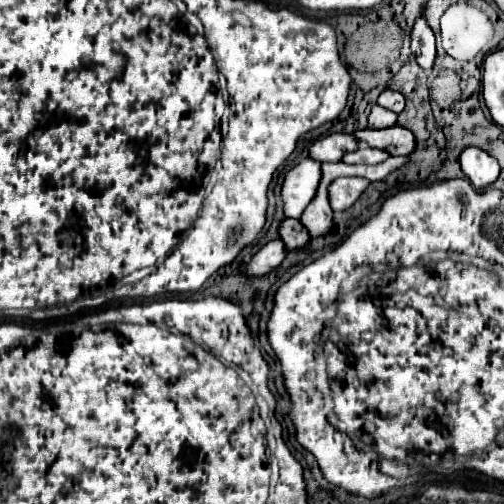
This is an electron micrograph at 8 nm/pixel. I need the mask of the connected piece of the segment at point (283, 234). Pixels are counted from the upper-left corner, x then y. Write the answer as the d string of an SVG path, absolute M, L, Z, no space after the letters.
M283 219L279 223L279 239L285 243L285 249L299 249L309 241L309 233L299 219Z

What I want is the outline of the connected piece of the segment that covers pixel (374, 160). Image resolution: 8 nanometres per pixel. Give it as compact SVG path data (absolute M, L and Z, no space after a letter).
M363 145L363 147L359 147L359 149L353 151L353 153L345 153L341 161L345 161L345 163L353 163L353 165L359 165L359 163L365 163L365 165L377 165L377 163L385 161L387 157L389 157L389 153L385 153L385 151L377 151L377 149L371 149L371 147L367 147L367 145Z

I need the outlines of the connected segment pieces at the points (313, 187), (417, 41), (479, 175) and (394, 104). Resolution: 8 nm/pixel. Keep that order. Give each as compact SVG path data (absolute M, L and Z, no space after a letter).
M303 159L285 173L281 187L285 217L301 217L303 209L309 205L309 199L313 199L317 191L319 179L321 179L321 163L313 159Z
M425 15L417 17L413 31L411 31L411 51L415 51L417 63L425 69L431 71L433 61L435 61L435 35L431 27L427 25Z
M465 147L459 155L463 173L475 187L485 187L499 177L499 163L479 147Z
M391 89L383 91L383 93L379 95L379 101L377 101L377 103L379 103L381 107L393 111L393 113L401 113L403 107L405 107L405 99L403 99L403 95L401 95L399 91L391 91Z

